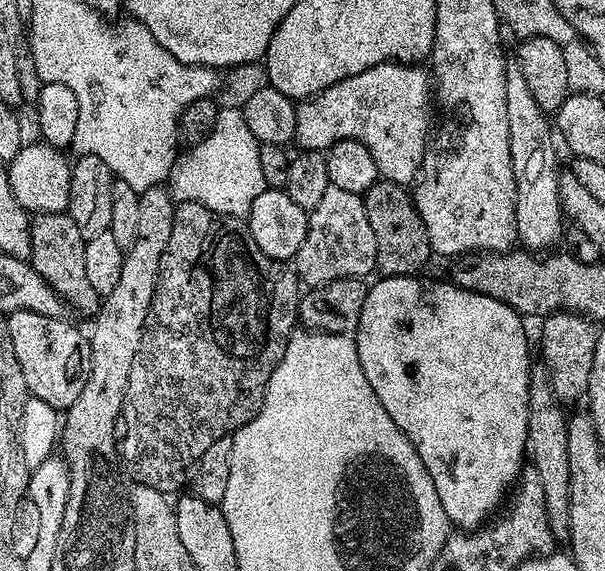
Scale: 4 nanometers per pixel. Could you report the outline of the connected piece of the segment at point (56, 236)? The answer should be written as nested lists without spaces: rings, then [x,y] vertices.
[[[67,212],[63,214],[37,213],[30,222],[30,244],[32,245],[31,263],[33,268],[58,292],[65,307],[77,310],[80,314],[95,315],[102,305],[102,295],[94,292],[85,271],[85,238],[78,232],[78,224],[74,224]]]

